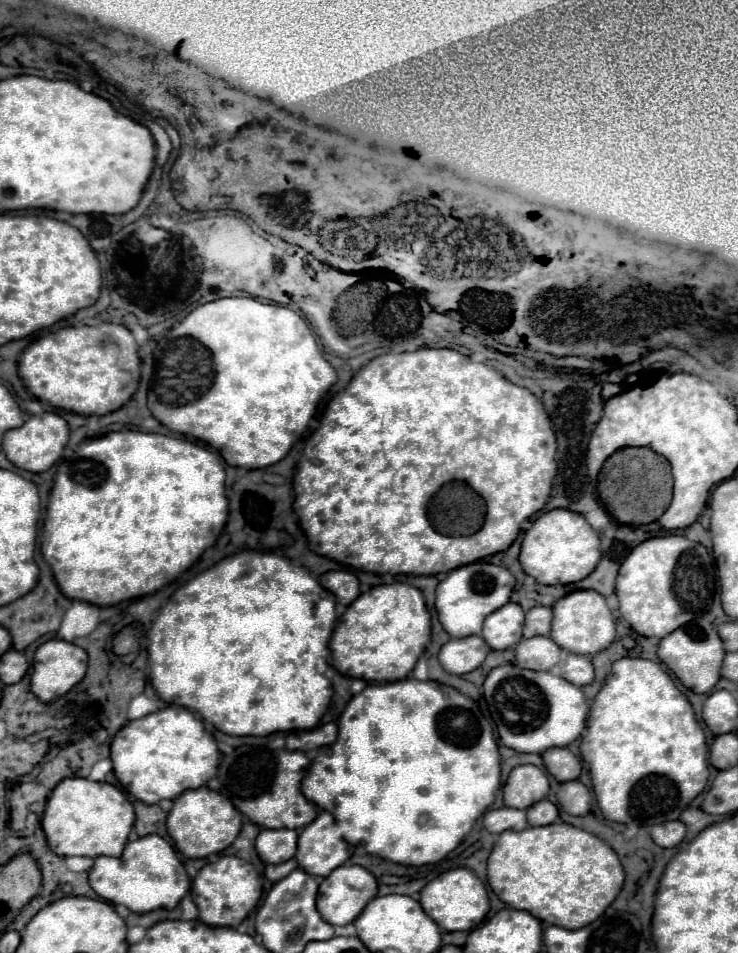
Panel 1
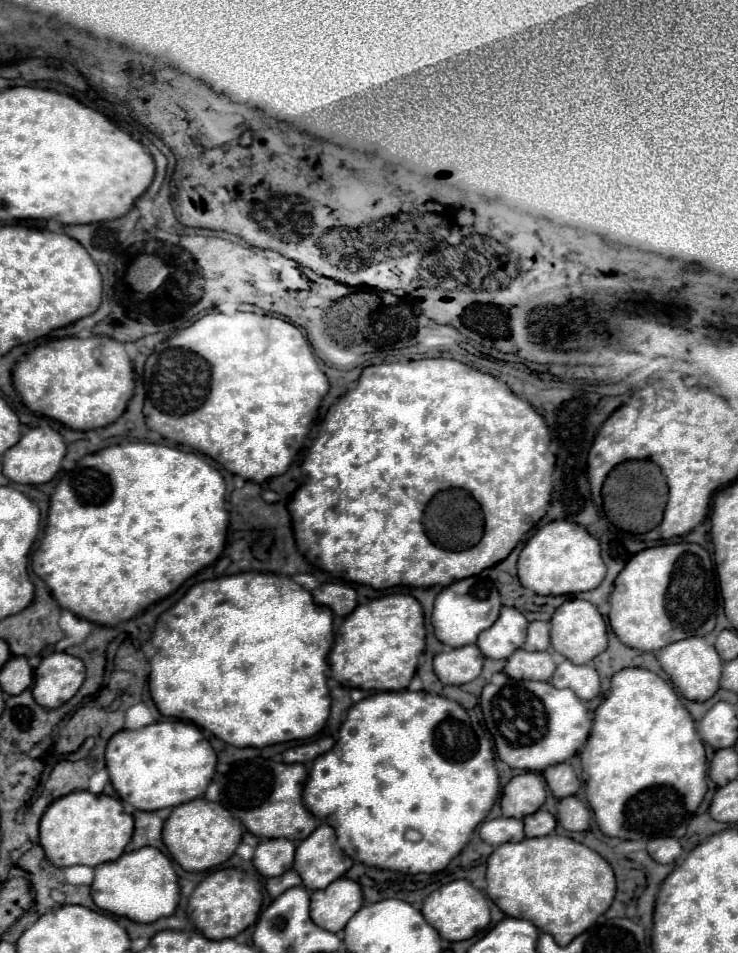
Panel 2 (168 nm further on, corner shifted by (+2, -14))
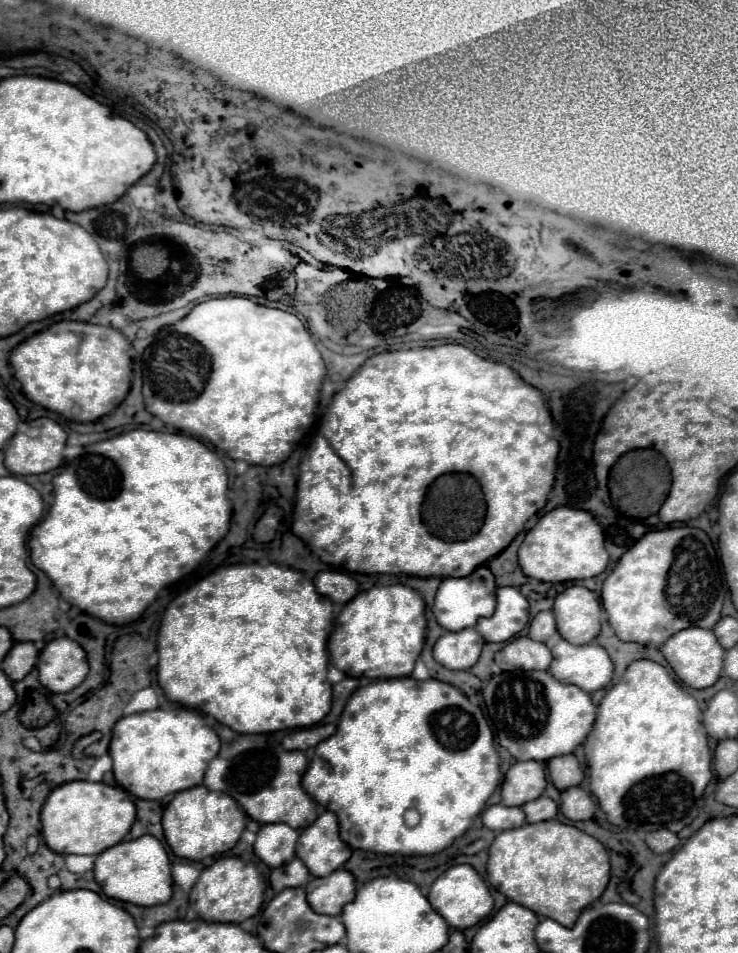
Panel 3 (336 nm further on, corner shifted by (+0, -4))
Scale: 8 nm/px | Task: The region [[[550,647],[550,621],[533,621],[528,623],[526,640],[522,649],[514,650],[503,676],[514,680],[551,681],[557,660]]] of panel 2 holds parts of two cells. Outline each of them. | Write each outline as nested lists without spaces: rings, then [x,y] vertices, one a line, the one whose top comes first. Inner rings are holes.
[[[533,621],[528,623],[526,640],[522,649],[527,651],[551,651],[550,621]]]
[[[514,650],[506,659],[503,676],[514,680],[551,681],[557,665],[551,656],[555,657],[551,651]]]

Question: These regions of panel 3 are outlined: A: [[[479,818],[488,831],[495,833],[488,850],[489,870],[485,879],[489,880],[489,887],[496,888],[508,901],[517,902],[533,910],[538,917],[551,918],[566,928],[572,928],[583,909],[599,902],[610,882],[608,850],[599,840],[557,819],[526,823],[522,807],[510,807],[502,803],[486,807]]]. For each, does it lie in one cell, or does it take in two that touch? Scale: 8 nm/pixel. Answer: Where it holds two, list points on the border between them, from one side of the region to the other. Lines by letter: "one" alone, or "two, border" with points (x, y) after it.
A: two, border (526, 823), (518, 827), (502, 829), (495, 834)

